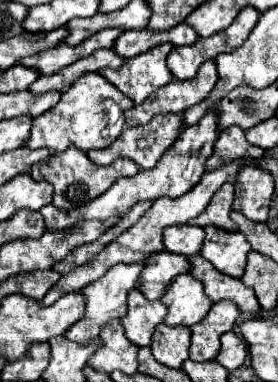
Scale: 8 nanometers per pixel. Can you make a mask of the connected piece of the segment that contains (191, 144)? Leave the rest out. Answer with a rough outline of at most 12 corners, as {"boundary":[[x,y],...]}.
{"boundary":[[214,109],[184,129],[154,169],[120,177],[82,209],[40,209],[48,231],[110,219],[144,199],[180,197],[218,139]]}

